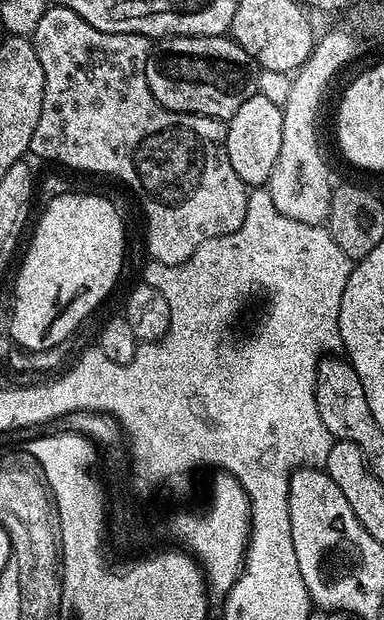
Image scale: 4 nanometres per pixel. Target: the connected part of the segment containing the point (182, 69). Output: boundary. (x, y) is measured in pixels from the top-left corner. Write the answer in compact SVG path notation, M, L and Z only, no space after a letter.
M174 35L152 44L145 66L151 93L169 111L206 115L228 121L255 94L258 94L258 68L232 38L220 35Z

